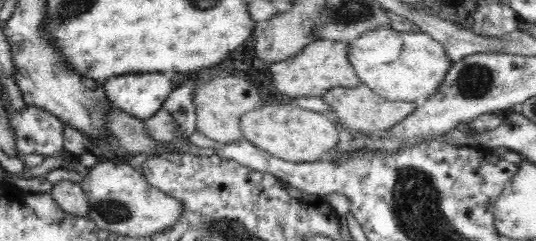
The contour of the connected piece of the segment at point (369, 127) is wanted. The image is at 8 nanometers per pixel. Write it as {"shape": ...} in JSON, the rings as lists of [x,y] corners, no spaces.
{"shape":[[[360,84],[356,88],[331,88],[324,92],[321,100],[329,105],[330,110],[335,114],[335,124],[345,126],[352,134],[362,132],[370,135],[374,132],[387,131],[397,122],[404,120],[414,112],[419,102],[404,102],[402,100],[386,100],[383,96],[376,94],[370,87]]]}

